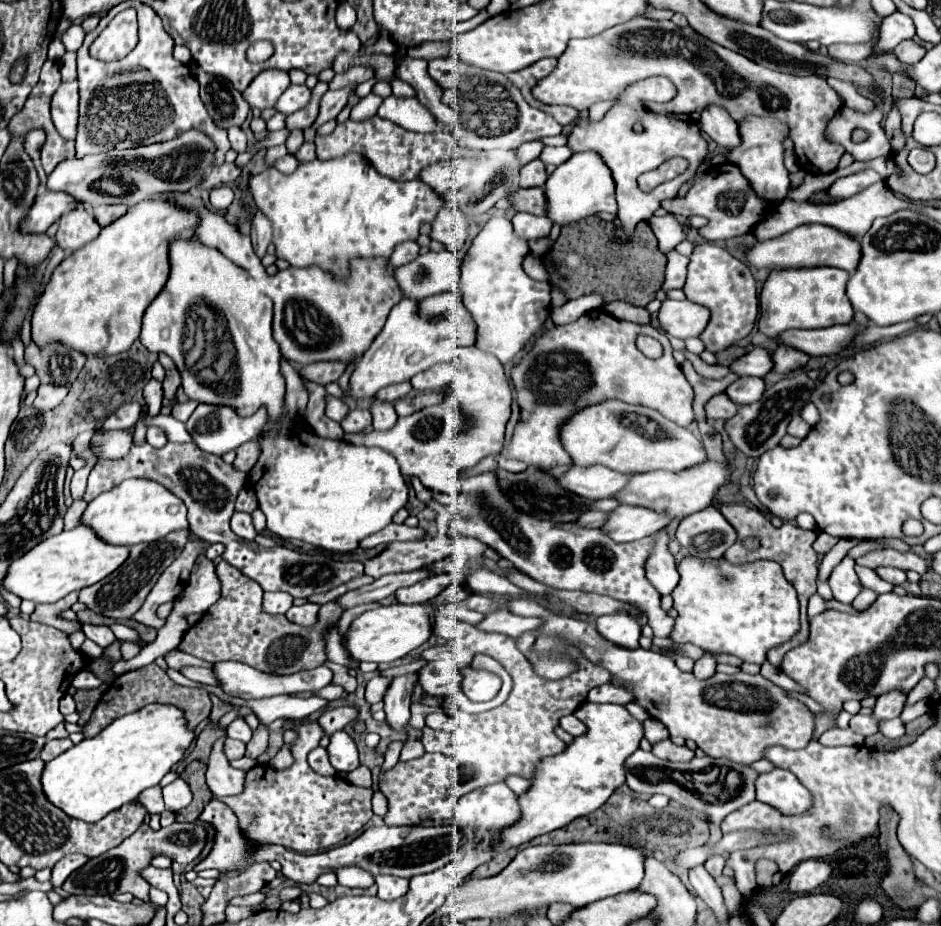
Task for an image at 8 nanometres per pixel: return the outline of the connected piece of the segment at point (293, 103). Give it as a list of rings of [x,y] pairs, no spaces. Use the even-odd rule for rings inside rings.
[[[292,84],[292,86],[278,98],[276,110],[282,112],[284,116],[288,116],[288,114],[304,108],[304,106],[308,104],[308,100],[310,100],[310,90],[308,90],[306,86],[294,86],[294,84]]]

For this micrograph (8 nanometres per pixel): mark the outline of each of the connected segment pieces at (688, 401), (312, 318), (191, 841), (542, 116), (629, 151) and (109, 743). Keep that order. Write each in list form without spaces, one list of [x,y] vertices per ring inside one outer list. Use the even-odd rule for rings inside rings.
[[[592,310],[576,322],[556,326],[536,338],[532,350],[514,366],[512,382],[518,392],[522,416],[510,448],[504,448],[502,454],[522,460],[528,466],[540,466],[542,470],[572,462],[560,446],[560,422],[564,422],[568,414],[608,398],[654,408],[664,418],[684,428],[694,422],[694,390],[676,364],[666,334],[648,324],[616,320],[604,310]],[[638,334],[654,336],[664,346],[662,358],[646,358],[636,348]]]
[[[170,194],[178,206],[192,208],[200,214],[198,240],[204,246],[218,248],[228,260],[244,268],[248,275],[260,282],[262,292],[274,302],[274,338],[280,342],[282,356],[290,362],[310,364],[310,362],[346,362],[352,364],[360,358],[380,334],[386,318],[394,304],[398,304],[404,294],[394,280],[394,268],[388,266],[386,258],[354,258],[350,262],[348,280],[336,280],[330,272],[318,266],[280,270],[276,276],[266,273],[261,259],[256,256],[250,238],[236,234],[222,216],[206,210],[202,200],[190,194]]]
[[[202,820],[196,822],[174,822],[168,828],[160,828],[160,830],[152,830],[146,822],[144,826],[140,826],[140,830],[136,830],[132,836],[128,836],[120,846],[100,854],[98,858],[92,858],[92,862],[86,862],[82,868],[78,868],[76,872],[70,874],[70,878],[64,882],[62,892],[66,896],[70,894],[84,894],[84,896],[114,896],[120,892],[130,892],[140,900],[148,900],[148,882],[140,876],[140,872],[150,866],[152,858],[158,854],[166,854],[170,856],[172,862],[178,864],[192,864],[202,848],[206,846],[206,828]]]
[[[542,58],[540,62],[516,74],[508,74],[508,78],[512,78],[512,82],[516,82],[516,86],[522,90],[526,100],[504,74],[482,70],[462,62],[462,82],[460,88],[456,90],[456,104],[454,104],[462,128],[456,142],[460,146],[478,148],[478,150],[494,150],[494,148],[510,150],[510,148],[518,148],[522,142],[538,140],[542,136],[558,136],[562,132],[562,126],[548,112],[538,110],[544,108],[544,104],[532,96],[532,86],[540,78],[546,78],[556,68],[556,62],[558,58],[554,58],[554,66],[552,66],[552,58]]]
[[[654,77],[647,78],[634,83],[634,86],[628,86],[624,91],[624,98],[618,100],[616,106],[612,106],[606,116],[600,122],[590,122],[588,118],[578,118],[570,136],[568,136],[568,148],[576,152],[586,152],[592,150],[596,152],[604,164],[612,170],[612,178],[616,182],[616,200],[618,200],[618,220],[624,224],[620,230],[622,236],[632,234],[638,222],[648,220],[658,208],[662,200],[674,198],[680,186],[694,176],[696,168],[708,154],[708,144],[700,134],[700,128],[694,122],[682,122],[674,116],[662,116],[656,112],[650,112],[644,108],[643,101],[650,101],[648,98],[654,98],[656,92],[646,92],[646,84],[650,84]],[[634,124],[642,124],[642,132],[634,132]],[[674,156],[684,156],[688,160],[688,168],[684,174],[676,176],[676,180],[664,182],[652,192],[642,192],[638,188],[638,176],[642,172],[654,170],[654,166],[662,164],[668,158]]]
[[[150,704],[114,720],[98,736],[84,738],[48,762],[42,774],[42,786],[48,800],[68,816],[98,822],[108,812],[136,800],[142,790],[160,784],[172,766],[184,758],[184,752],[194,740],[196,732],[188,728],[184,710],[172,704]]]

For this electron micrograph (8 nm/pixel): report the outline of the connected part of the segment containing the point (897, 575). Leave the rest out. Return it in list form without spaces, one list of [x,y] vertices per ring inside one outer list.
[[[880,566],[874,570],[882,580],[892,582],[892,584],[904,584],[906,582],[906,572],[898,570],[898,568],[888,568],[888,566]]]

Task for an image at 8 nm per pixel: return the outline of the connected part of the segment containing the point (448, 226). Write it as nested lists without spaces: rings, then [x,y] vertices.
[[[458,204],[440,208],[432,222],[430,238],[444,244],[454,254],[462,256],[466,250],[466,238],[468,238],[468,218],[458,208]]]

